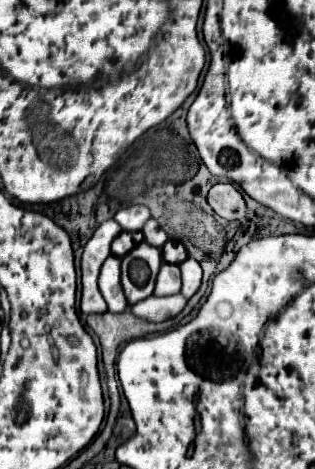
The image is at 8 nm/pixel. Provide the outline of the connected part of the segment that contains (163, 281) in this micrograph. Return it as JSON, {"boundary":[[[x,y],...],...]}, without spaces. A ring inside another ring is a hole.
{"boundary":[[[161,264],[157,284],[155,284],[155,296],[171,296],[181,292],[181,272],[175,264]]]}

